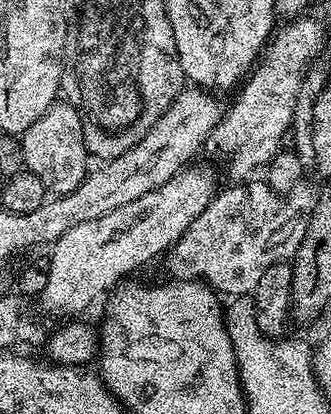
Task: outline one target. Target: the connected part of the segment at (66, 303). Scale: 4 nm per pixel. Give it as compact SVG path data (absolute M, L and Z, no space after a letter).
M196 165L182 169L155 191L147 191L147 195L139 195L139 199L131 199L131 203L115 207L111 215L71 227L71 231L54 241L51 246L53 254L47 260L47 283L39 294L46 311L69 313L65 315L84 314L81 312L104 289L112 290L112 285L120 277L155 260L164 249L165 252L172 250L219 192L216 175Z

